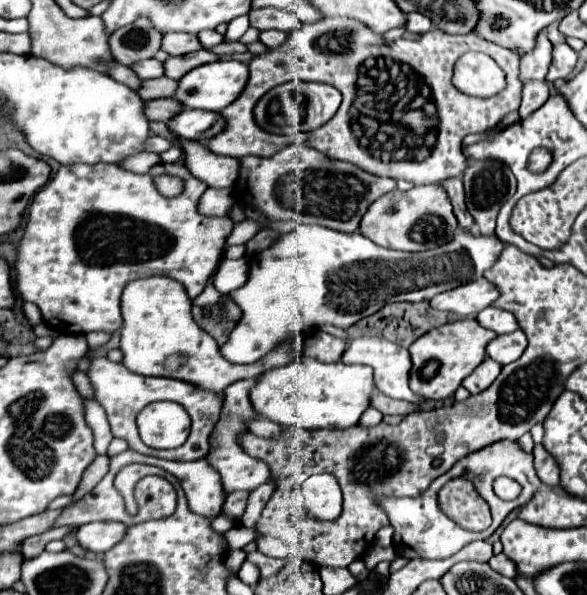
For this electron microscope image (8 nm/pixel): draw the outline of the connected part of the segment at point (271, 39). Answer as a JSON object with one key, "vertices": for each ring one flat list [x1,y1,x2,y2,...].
{"vertices":[[267,30,267,32,261,32,259,40,263,44,267,44,267,48,275,48,275,46,281,46,281,42,287,40,287,34,279,32,279,30]]}

